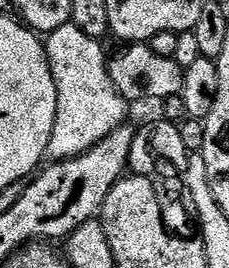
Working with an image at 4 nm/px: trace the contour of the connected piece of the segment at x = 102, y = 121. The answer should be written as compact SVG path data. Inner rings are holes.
M69 22L46 36L45 46L49 69L57 85L57 121L53 121L53 137L49 137L47 159L72 159L93 149L93 145L105 141L105 137L124 126L128 122L129 104L119 92L109 70L109 59L103 56L104 44L100 40L86 36L73 22Z

